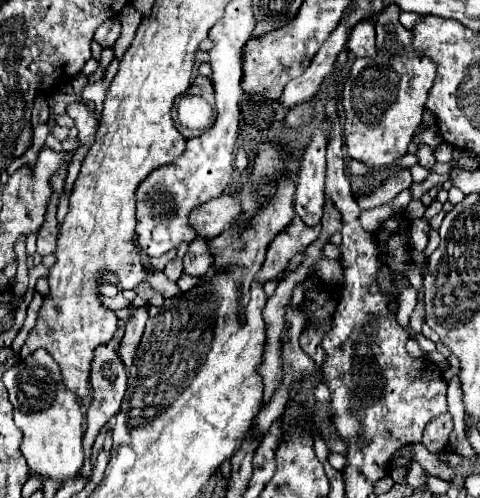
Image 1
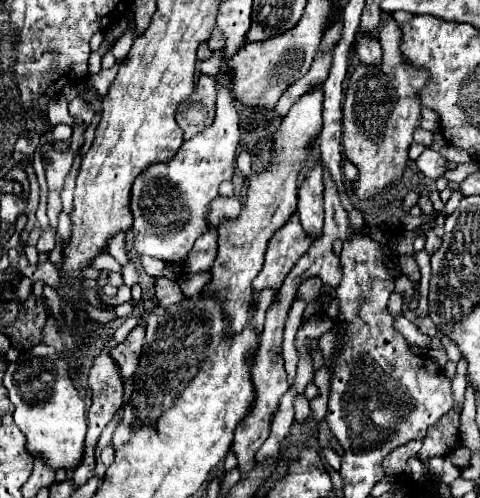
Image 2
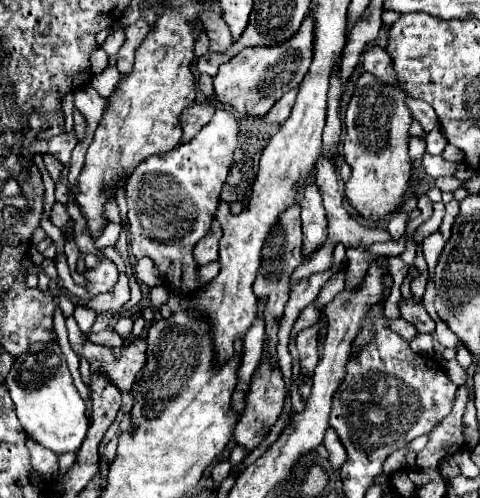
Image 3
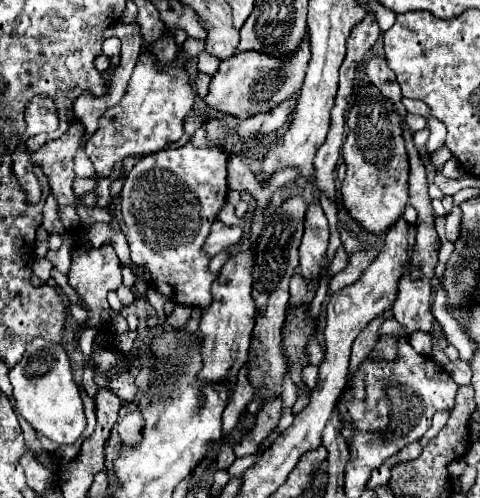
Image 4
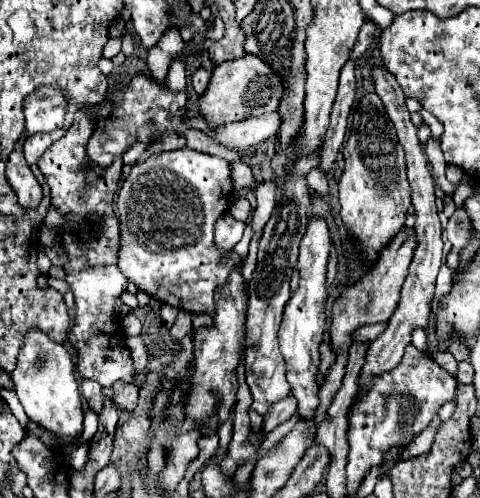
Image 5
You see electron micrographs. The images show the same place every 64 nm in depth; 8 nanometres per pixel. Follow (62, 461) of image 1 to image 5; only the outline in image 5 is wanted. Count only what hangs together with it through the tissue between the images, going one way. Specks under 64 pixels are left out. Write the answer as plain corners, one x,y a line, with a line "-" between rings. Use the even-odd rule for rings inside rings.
32,330
24,340
24,348
18,354
18,364
10,374
14,392
26,412
26,416
40,428
56,434
58,438
76,438
82,432
84,412
78,382
72,372
72,358
68,350
52,342
44,332

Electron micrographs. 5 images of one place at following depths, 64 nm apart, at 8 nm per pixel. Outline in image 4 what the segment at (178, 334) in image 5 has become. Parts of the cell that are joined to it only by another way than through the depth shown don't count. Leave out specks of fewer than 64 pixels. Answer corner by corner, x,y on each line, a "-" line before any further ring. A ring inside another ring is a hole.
176,304
176,306
174,306
174,312
172,312
172,314
168,314
168,316
166,316
166,320
172,320
172,324
174,324
174,326
182,326
182,324
186,324
186,322
188,322
190,312
192,312
192,308
190,308
190,306

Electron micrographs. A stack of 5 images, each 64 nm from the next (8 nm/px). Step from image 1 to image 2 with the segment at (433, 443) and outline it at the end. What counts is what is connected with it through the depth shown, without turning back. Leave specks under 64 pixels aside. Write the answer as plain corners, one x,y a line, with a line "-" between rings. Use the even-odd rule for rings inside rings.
452,408
452,412
446,412
436,426
428,428
418,458
426,460
432,456
444,456
452,452
458,446
458,426
460,426
460,412

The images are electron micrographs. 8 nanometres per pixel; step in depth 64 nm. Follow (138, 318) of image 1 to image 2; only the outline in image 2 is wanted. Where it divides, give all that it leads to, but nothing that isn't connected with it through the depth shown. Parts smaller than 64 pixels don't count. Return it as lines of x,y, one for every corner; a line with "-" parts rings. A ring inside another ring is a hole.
140,322
122,344
118,344
116,348
110,350
110,356
118,362
122,378
130,378
138,366
138,358
142,352
142,344
144,344
144,322

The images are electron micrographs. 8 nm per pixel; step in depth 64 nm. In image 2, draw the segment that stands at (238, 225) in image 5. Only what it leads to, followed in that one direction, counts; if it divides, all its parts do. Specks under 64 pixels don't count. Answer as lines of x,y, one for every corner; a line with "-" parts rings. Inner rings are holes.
210,230
194,242
194,246
188,252
188,258
184,262
186,272
196,274
196,272
206,272
208,268
212,268
212,264
216,260
216,248
218,248
216,240
218,240
216,230

